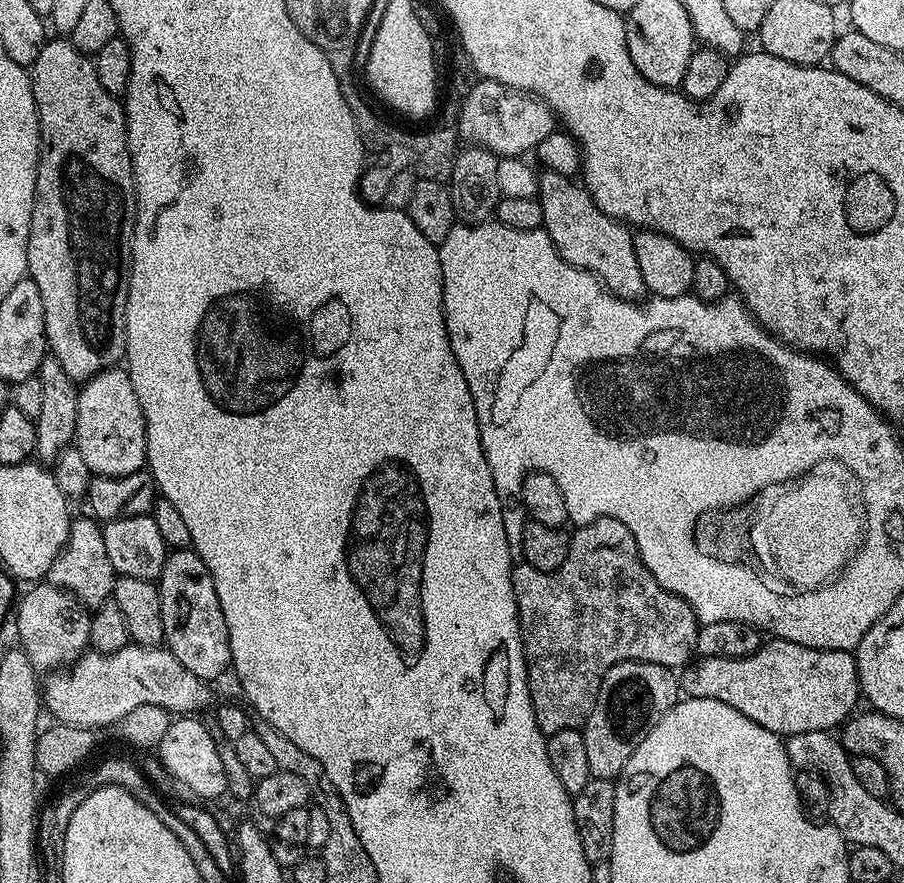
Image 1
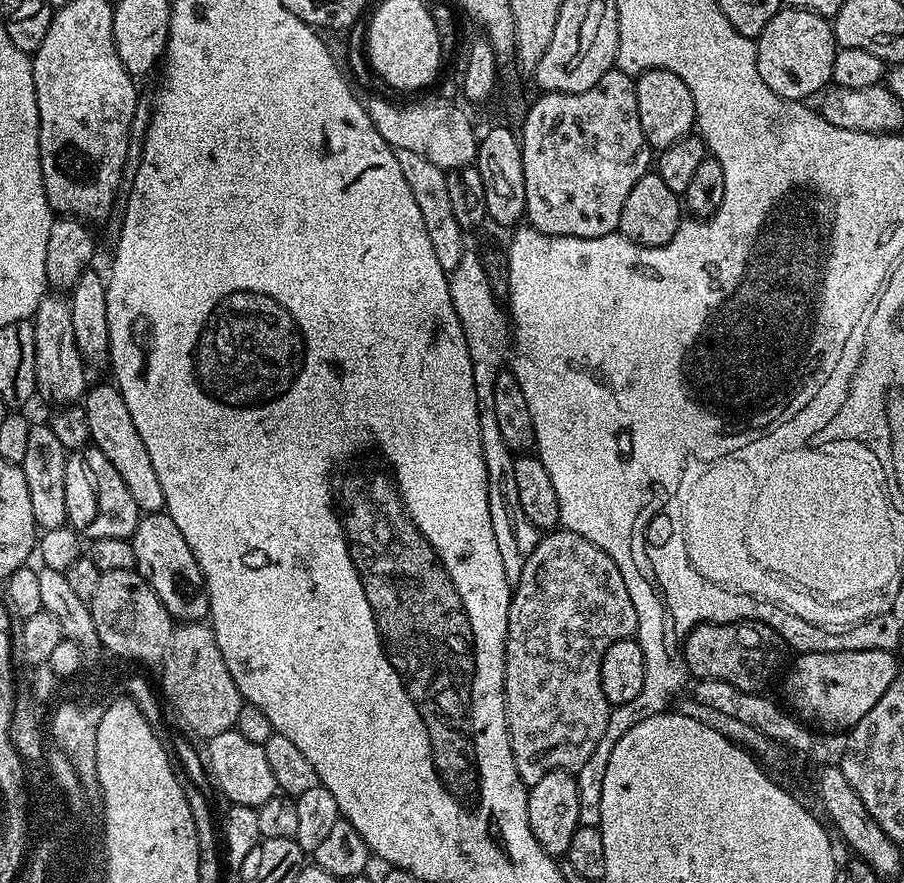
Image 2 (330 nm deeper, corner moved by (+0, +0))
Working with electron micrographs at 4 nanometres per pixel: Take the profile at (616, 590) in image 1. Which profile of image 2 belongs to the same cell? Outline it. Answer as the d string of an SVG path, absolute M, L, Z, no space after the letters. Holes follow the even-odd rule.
M567 530L541 535L522 574L514 582L508 607L508 633L504 647L504 701L514 766L531 786L554 770L575 770L594 754L594 746L606 734L607 715L600 716L600 663L614 642L635 637L638 614L630 602L630 590L610 558L594 542Z

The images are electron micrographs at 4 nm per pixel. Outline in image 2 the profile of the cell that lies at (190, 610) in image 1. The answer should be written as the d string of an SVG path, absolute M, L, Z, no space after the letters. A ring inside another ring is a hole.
M165 511L141 515L130 539L134 546L135 570L153 588L158 596L158 601L162 602L173 620L176 622L203 621L208 616L206 582L202 578L202 570L198 570L198 562L194 558L194 554L190 554L190 546L186 546L186 538L182 538L182 530L178 530L178 526L174 526L174 518L170 518Z

